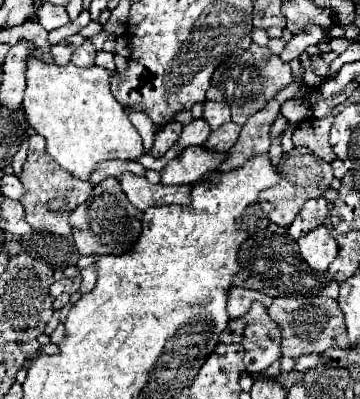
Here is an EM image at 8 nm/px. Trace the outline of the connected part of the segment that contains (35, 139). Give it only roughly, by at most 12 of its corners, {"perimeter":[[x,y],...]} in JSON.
{"perimeter":[[30,136],[20,204],[32,228],[70,236],[72,208],[92,186]]}

